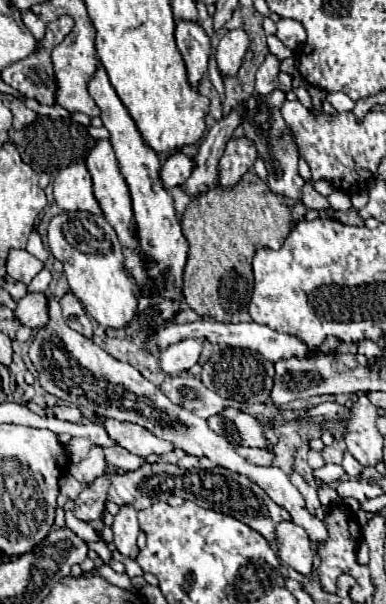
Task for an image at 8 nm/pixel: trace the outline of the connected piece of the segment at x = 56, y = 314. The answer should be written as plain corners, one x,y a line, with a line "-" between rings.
49,295
47,297
47,307
49,307
49,321
41,329
37,329
35,337
31,339
29,347
29,359
37,371
37,381
47,391
49,395
55,395
57,399
69,403
69,405
79,405
83,409
93,411
95,415
101,417
111,417
117,421
131,421
137,423
151,433
155,433
159,439
171,441
177,449
195,455
195,457
207,457
215,465
225,467
233,473
249,477
255,485
259,485
271,501
275,501
279,507
287,509
293,517
293,523
301,525
309,539
315,543
323,543
327,539
327,529
325,525
309,515
305,509
305,501
301,493
291,485
289,475
283,473
279,467
259,467
251,465
247,459
243,459
235,447
221,435
209,429
207,421
185,411
179,405
173,405
157,385
147,381
135,367
129,363
121,363
115,357
111,357
107,351
103,351
97,343
91,339
83,337
81,333
73,331
63,315
61,315
61,303
57,297

